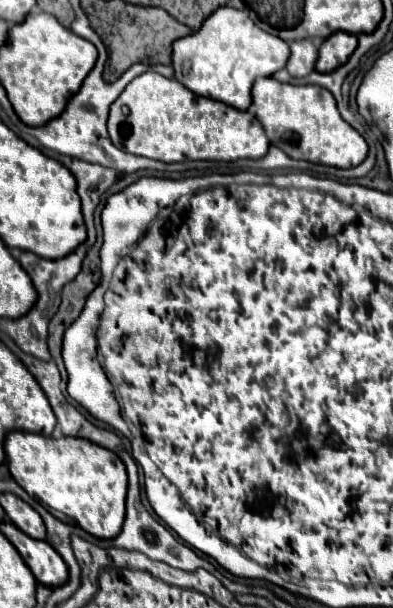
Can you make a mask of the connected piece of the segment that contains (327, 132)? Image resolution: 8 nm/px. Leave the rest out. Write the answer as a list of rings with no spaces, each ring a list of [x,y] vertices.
[[[259,78],[253,86],[251,110],[263,124],[267,136],[271,136],[271,144],[295,160],[307,160],[335,168],[353,168],[367,158],[367,142],[341,118],[335,98],[325,88],[293,86],[277,82],[275,78]]]

